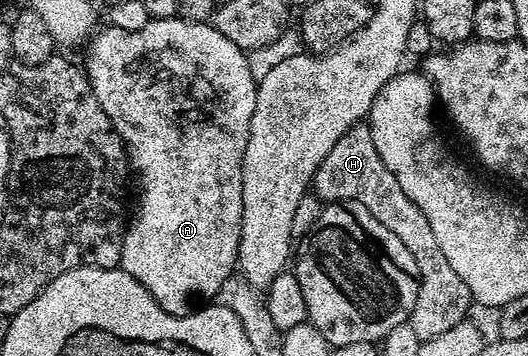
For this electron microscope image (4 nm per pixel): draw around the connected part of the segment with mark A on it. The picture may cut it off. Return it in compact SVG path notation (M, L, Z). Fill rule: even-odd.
M180 18L150 19L149 24L143 26L143 30L134 32L105 26L102 32L97 30L92 33L88 44L89 49L85 52L85 60L83 59L83 71L89 77L89 84L93 88L99 106L103 106L107 118L125 141L127 159L132 171L134 173L137 171L137 184L141 187L141 193L137 196L137 217L134 220L132 217L128 221L121 237L120 267L131 278L139 281L153 295L155 302L163 310L167 310L172 316L184 316L198 302L212 301L217 295L219 286L223 286L223 282L227 282L227 278L234 275L238 267L237 251L241 241L241 219L245 205L241 167L247 150L251 114L255 114L258 81L251 78L248 55L242 52L239 46L235 46L235 42L227 42L227 38L223 38L223 34L219 34L219 30L209 22L194 22Z

